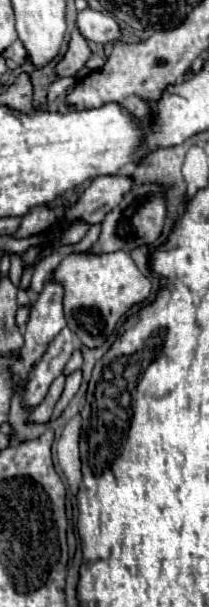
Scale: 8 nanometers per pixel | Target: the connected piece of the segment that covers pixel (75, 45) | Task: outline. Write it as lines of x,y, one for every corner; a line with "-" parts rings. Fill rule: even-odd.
75,27
73,33
71,33
71,41
69,41
69,49
65,53
65,57
57,63
55,71
57,71
57,77
69,77
69,75
75,75
79,73
87,61
91,57
91,49
89,49
89,43
87,39
81,35
81,31

